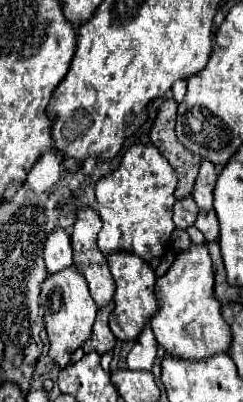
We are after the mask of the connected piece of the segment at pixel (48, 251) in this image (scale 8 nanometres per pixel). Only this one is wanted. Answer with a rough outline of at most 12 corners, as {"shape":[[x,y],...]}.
{"shape":[[57,228],[43,258],[49,274],[73,266],[71,238]]}

